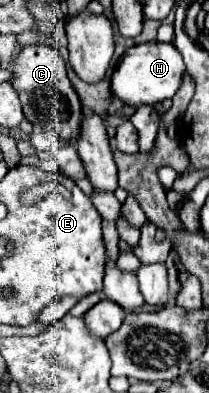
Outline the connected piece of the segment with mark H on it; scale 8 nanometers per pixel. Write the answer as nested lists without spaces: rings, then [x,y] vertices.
[[[146,42],[126,50],[120,66],[112,74],[112,92],[116,98],[120,98],[130,106],[158,104],[164,98],[174,98],[174,94],[182,84],[184,74],[186,74],[184,60],[174,44]]]

